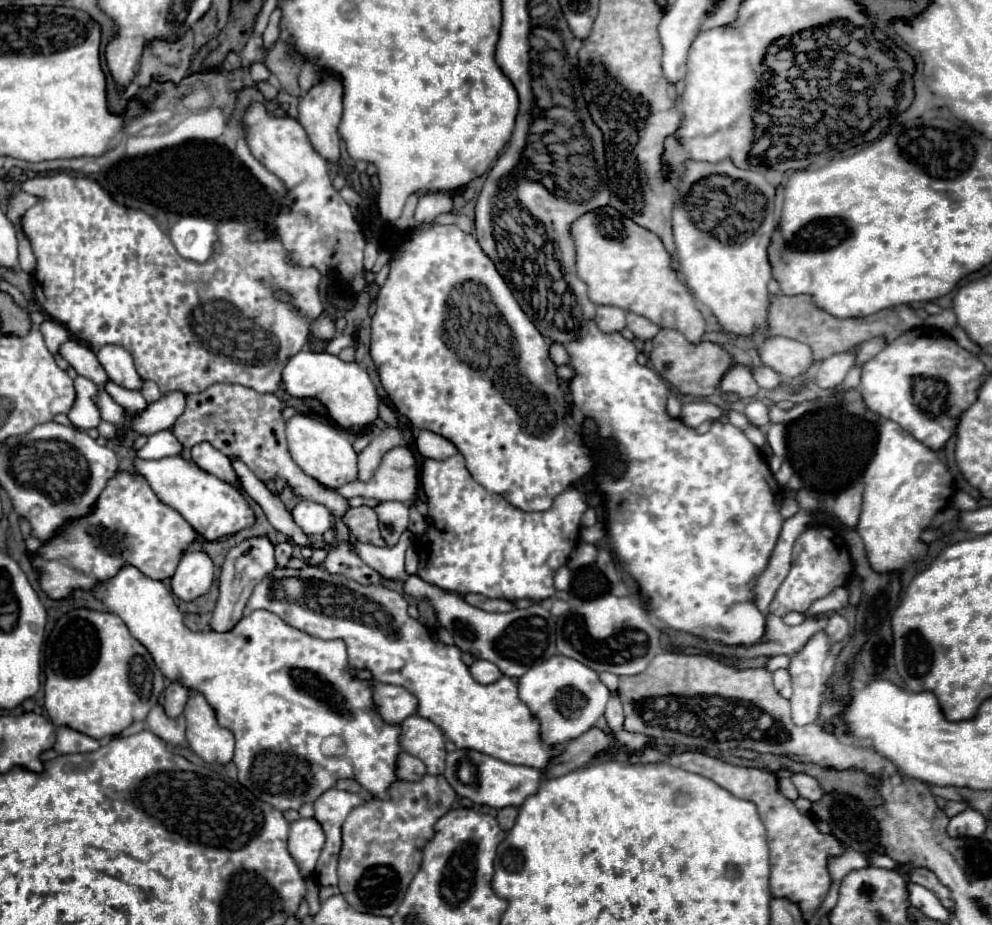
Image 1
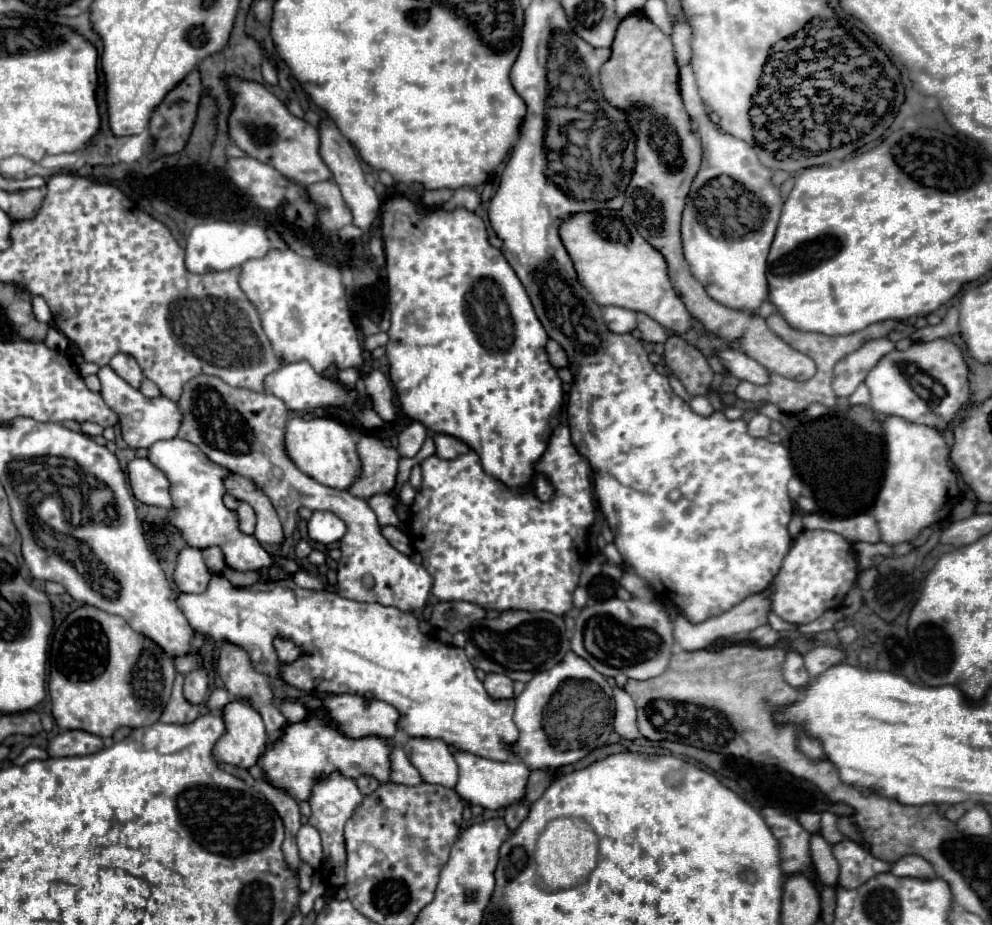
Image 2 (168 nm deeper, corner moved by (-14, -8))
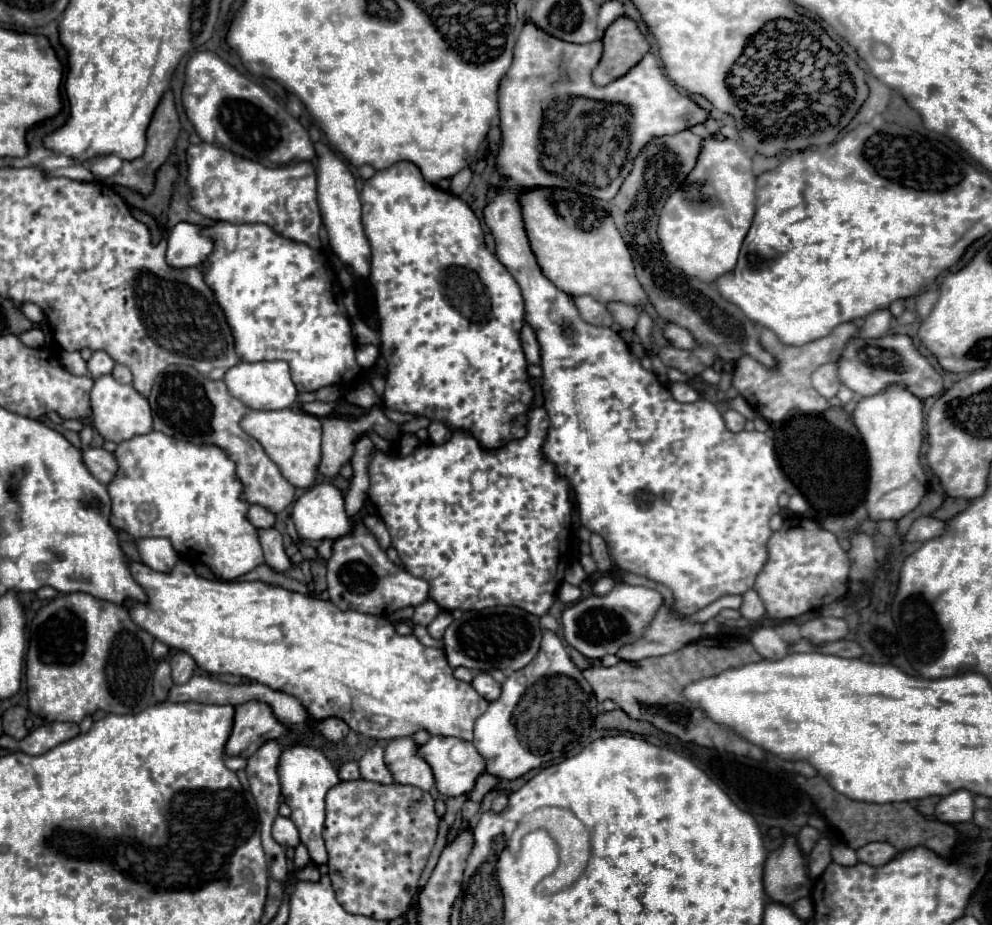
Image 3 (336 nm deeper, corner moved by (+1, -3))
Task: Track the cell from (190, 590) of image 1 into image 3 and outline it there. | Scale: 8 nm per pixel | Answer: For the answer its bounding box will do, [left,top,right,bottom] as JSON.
[137,537,179,573]

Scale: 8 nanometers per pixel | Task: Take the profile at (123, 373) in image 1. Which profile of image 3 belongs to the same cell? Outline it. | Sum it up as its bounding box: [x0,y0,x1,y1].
[87,351,115,379]

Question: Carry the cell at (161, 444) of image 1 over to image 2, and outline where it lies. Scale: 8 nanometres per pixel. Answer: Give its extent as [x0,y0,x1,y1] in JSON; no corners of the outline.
[148,438,299,574]

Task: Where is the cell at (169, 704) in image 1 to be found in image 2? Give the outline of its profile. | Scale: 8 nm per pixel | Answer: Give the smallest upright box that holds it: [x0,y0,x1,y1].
[184,668,208,704]

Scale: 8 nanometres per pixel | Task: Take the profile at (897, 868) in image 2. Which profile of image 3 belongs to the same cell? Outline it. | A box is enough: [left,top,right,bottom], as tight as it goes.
[857,843,897,867]

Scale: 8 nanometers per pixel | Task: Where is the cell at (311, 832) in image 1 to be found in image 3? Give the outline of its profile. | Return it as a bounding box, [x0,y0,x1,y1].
[273,815,301,847]

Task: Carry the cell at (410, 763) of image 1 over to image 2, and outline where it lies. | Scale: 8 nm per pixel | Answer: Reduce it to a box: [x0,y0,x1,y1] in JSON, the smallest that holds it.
[390,748,422,786]

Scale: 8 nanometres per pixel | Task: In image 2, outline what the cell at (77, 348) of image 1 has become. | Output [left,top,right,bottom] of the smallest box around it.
[98,366,182,448]

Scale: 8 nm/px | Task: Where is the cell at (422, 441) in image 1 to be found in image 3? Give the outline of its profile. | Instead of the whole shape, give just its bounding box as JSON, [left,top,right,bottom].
[427,421,451,445]

